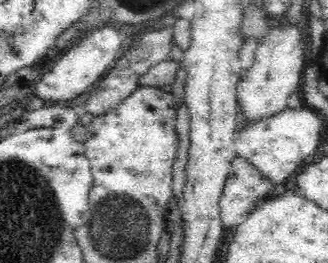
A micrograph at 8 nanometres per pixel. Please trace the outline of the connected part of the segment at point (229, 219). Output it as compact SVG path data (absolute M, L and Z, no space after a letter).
M235 156L218 199L219 212L226 227L237 226L258 207L270 199L270 191L276 189L275 181L263 174L249 159Z

